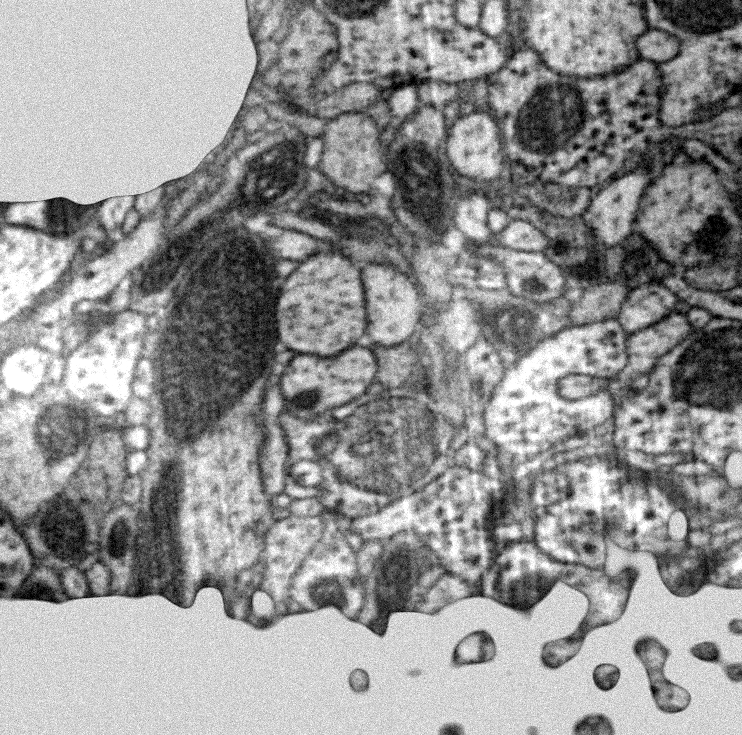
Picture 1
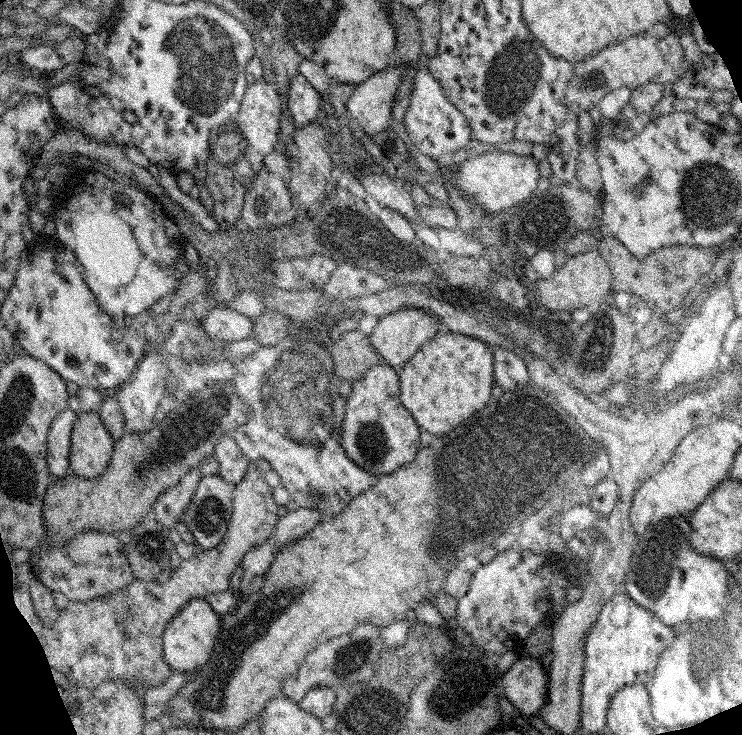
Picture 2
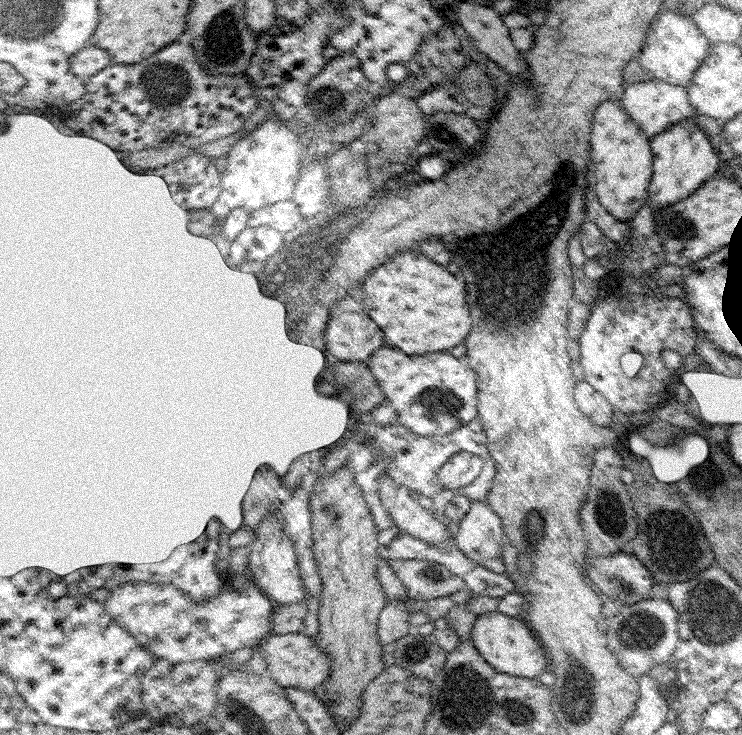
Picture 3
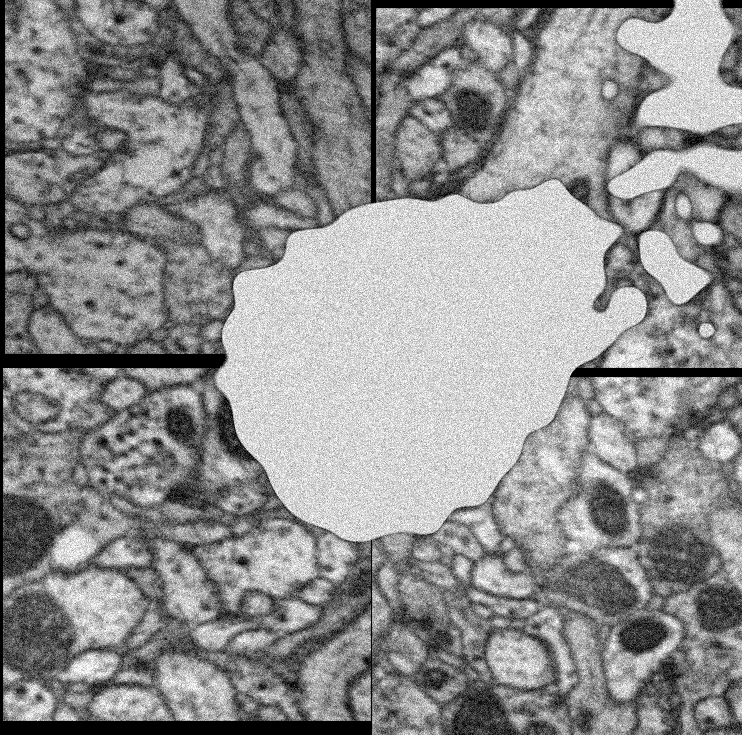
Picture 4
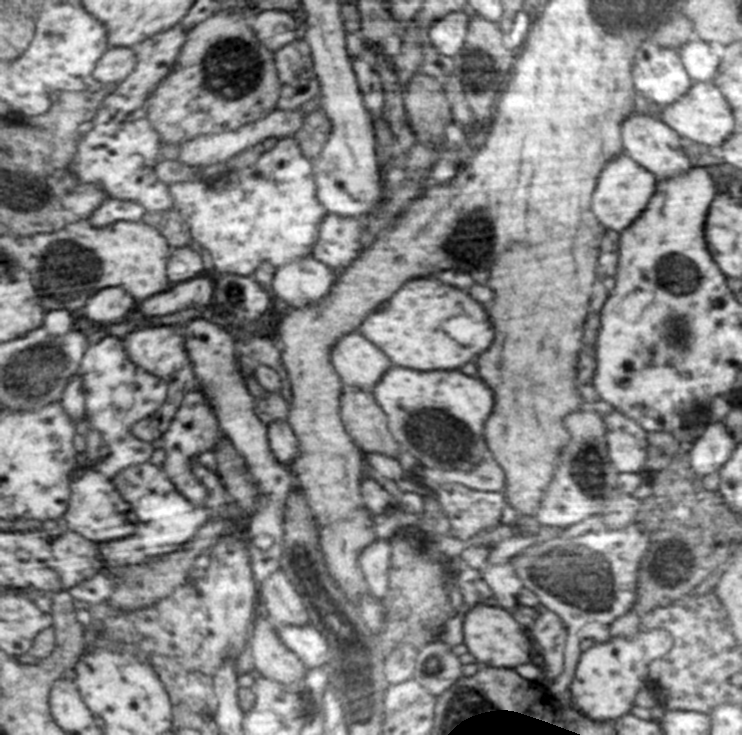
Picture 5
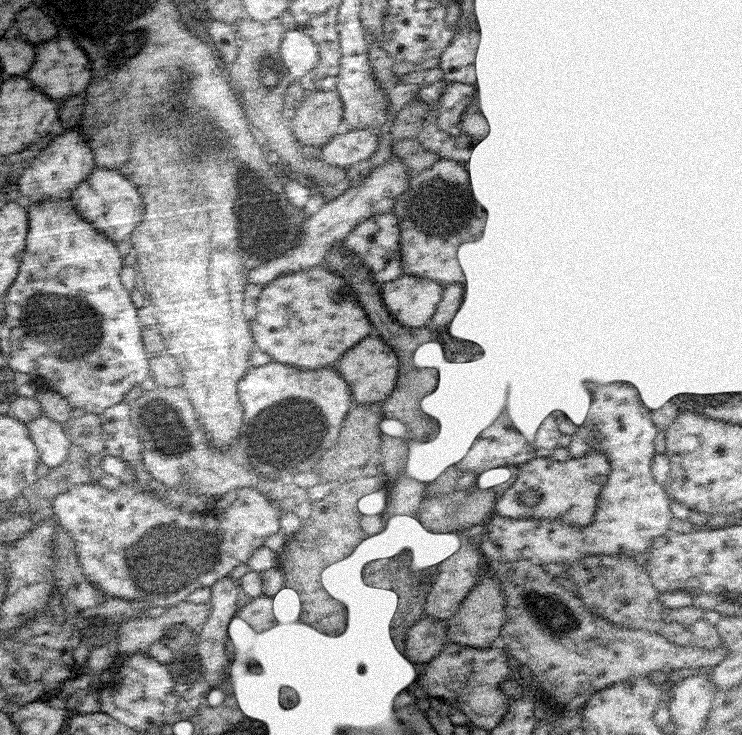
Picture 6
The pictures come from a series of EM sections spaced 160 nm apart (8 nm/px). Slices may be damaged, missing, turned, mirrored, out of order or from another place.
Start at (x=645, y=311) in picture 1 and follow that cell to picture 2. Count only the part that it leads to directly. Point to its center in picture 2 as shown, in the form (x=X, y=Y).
(x=304, y=102)

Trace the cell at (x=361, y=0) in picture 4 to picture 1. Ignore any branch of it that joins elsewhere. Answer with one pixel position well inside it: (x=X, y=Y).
(x=392, y=302)

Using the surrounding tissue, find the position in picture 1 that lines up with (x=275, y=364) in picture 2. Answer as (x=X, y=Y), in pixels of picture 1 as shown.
(x=419, y=450)

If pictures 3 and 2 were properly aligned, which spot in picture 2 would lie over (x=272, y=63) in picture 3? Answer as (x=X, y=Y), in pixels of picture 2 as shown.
(x=571, y=151)

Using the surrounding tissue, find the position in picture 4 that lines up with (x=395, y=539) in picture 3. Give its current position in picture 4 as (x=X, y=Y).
(x=396, y=558)

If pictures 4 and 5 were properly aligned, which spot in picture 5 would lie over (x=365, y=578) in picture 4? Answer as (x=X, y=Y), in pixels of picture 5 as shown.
(x=357, y=216)

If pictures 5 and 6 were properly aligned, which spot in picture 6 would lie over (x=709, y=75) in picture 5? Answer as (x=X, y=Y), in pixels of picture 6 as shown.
(x=12, y=56)

